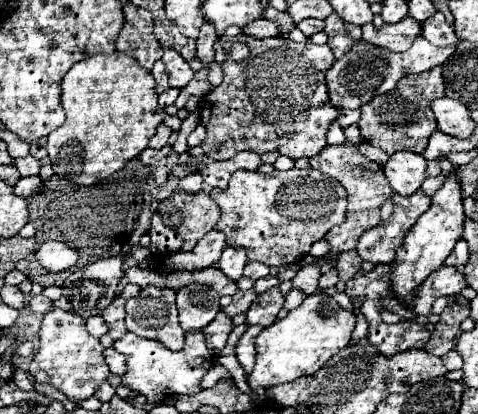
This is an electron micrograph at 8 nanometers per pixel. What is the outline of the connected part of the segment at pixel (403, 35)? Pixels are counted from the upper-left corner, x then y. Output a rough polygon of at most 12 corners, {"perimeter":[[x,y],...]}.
{"perimeter":[[406,16],[396,24],[362,26],[360,42],[404,52],[420,24]]}

